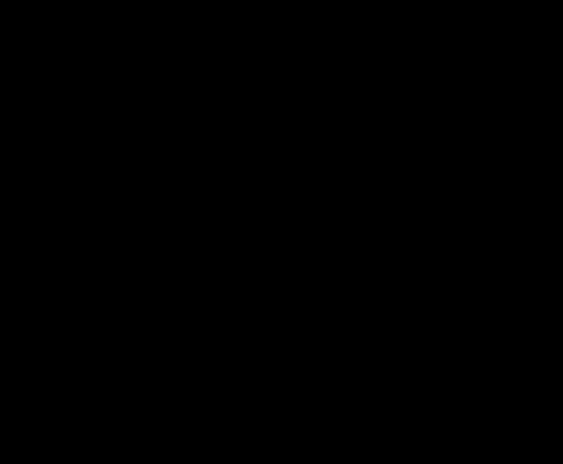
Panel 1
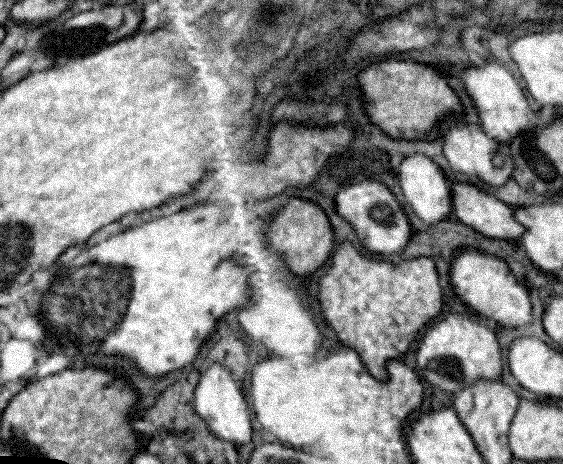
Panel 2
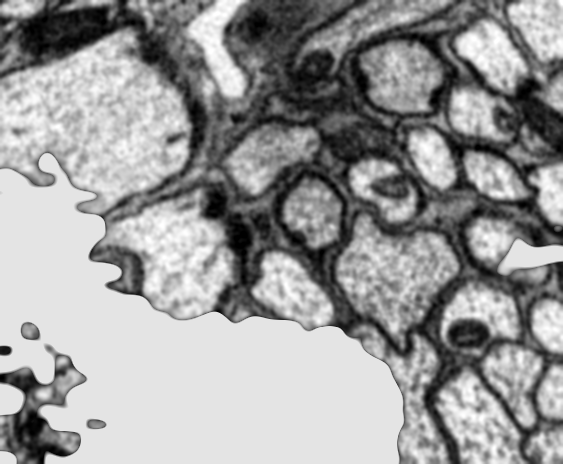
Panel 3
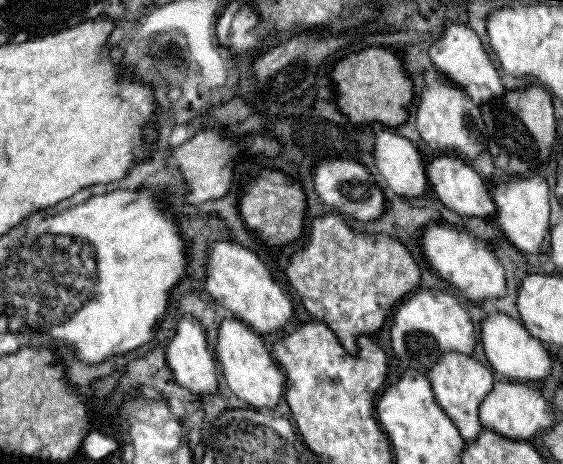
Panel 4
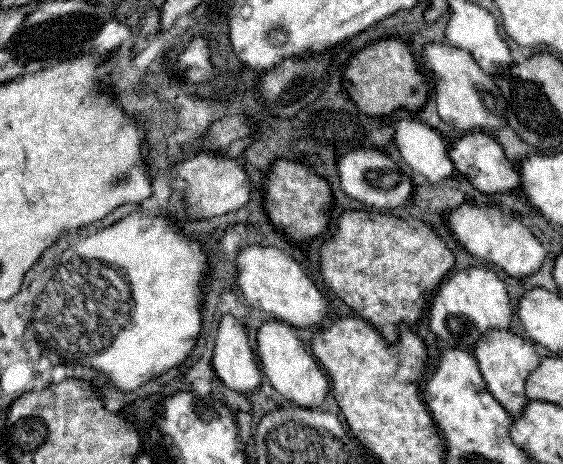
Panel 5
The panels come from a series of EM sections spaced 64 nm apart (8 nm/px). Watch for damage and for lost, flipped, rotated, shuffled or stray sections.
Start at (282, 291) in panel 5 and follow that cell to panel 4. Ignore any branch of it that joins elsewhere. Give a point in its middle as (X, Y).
(236, 277)

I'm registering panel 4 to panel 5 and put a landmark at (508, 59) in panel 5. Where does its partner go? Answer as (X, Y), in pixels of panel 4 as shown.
(488, 78)

